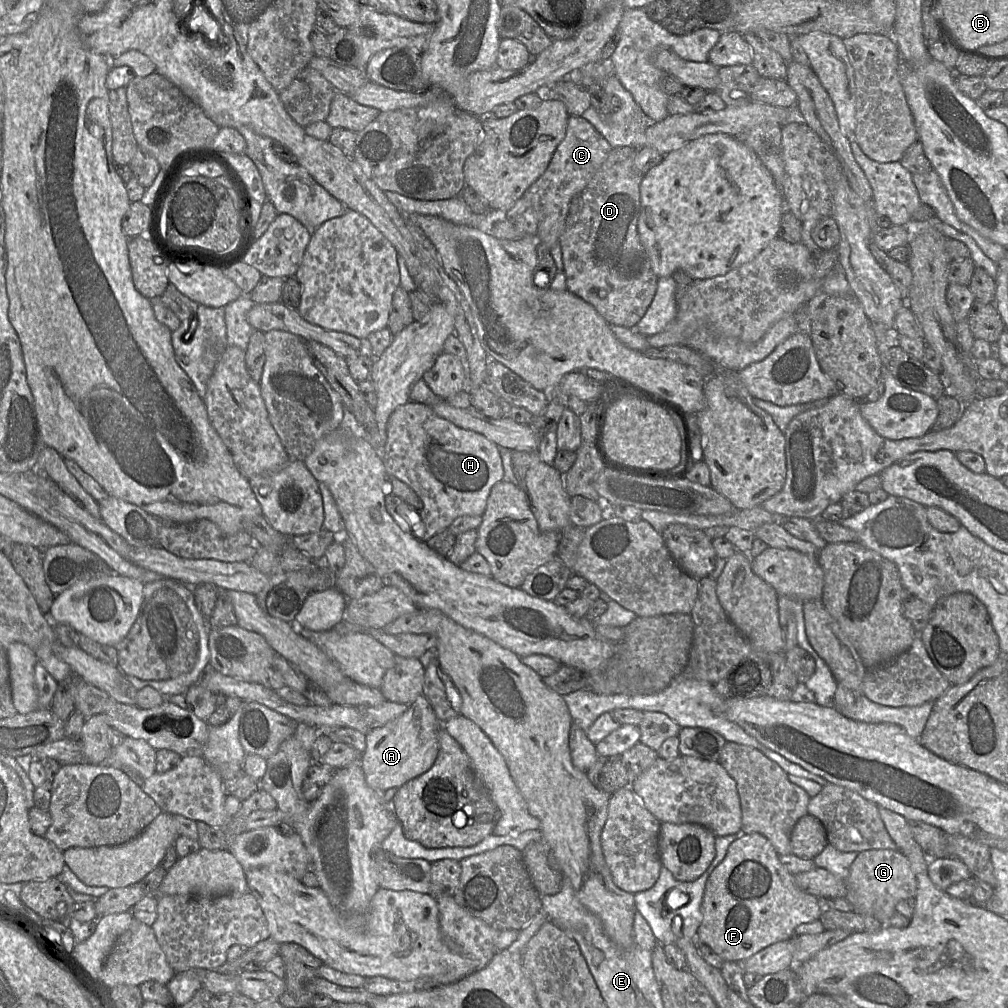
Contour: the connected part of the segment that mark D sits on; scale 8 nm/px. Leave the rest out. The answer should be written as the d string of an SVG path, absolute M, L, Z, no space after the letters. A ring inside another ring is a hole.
M624 146L610 151L606 161L582 192L582 208L566 218L565 229L559 239L566 275L567 290L592 305L609 325L635 329L651 304L658 284L649 257L638 233L640 215L640 174L634 159L638 149Z

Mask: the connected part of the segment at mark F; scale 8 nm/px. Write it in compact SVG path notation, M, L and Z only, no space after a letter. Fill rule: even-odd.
M760 833L744 834L728 847L726 856L708 878L704 890L701 910L703 919L696 939L711 947L724 961L743 962L760 950L795 935L795 928L820 919L824 902L800 889L789 872L780 862L780 855L771 842Z

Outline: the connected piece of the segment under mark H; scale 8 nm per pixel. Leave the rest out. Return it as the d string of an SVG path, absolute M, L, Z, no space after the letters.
M408 401L390 415L386 426L386 443L382 451L386 471L383 485L386 508L399 527L426 542L437 533L448 529L460 516L482 516L492 487L503 479L503 465L498 446L485 436L461 428L439 417L430 405Z

